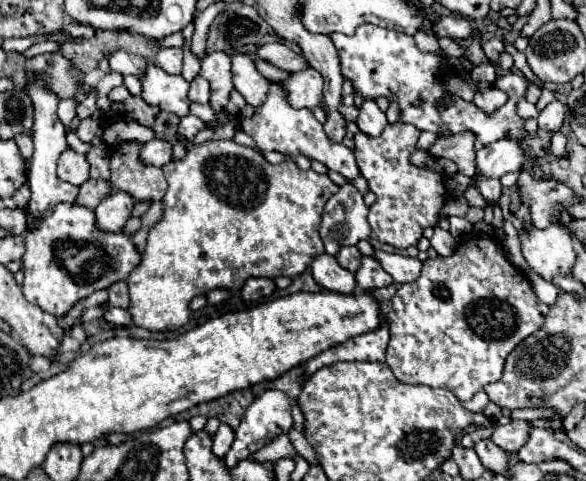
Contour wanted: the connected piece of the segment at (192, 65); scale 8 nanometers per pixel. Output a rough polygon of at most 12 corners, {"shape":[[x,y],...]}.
{"shape":[[194,25],[182,29],[186,45],[182,75],[188,83],[200,73],[200,61],[190,55],[190,37]]}

